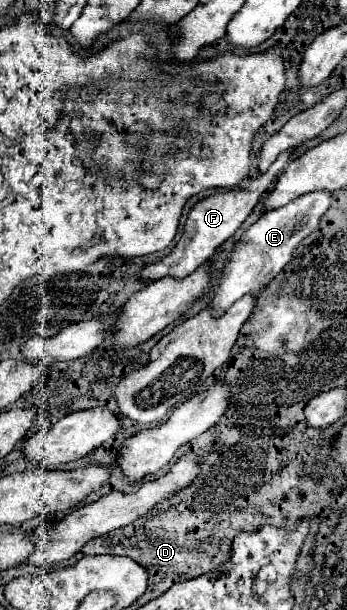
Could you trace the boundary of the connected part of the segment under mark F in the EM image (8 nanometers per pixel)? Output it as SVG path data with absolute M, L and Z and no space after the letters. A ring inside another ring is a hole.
M283 152L271 166L265 174L257 176L247 188L239 188L239 190L229 190L229 192L215 192L207 198L201 198L189 212L187 220L185 220L185 228L183 228L183 236L181 240L177 242L177 246L159 262L153 262L153 264L145 264L141 270L139 270L139 280L141 282L155 282L155 280L161 280L165 276L171 276L171 278L185 278L189 276L191 272L195 272L201 264L205 264L207 260L213 258L215 250L235 234L235 230L245 222L245 218L251 214L251 210L255 208L255 204L261 200L261 196L269 190L269 186L273 184L273 180L285 170L287 162L289 162L289 154L291 152Z

